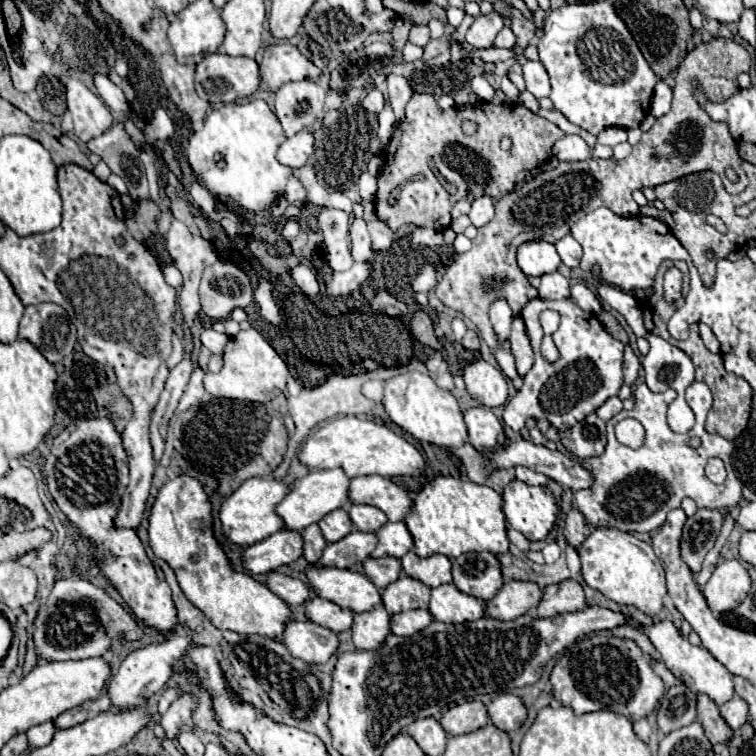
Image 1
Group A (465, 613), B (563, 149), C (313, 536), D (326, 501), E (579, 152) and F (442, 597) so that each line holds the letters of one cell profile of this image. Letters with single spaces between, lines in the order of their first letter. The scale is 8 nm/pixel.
A F
B E
C
D

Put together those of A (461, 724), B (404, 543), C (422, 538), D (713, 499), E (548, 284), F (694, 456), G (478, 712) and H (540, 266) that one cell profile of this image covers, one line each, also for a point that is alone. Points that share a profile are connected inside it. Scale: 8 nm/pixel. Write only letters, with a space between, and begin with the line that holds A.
A G
B
C
D F
E
H

